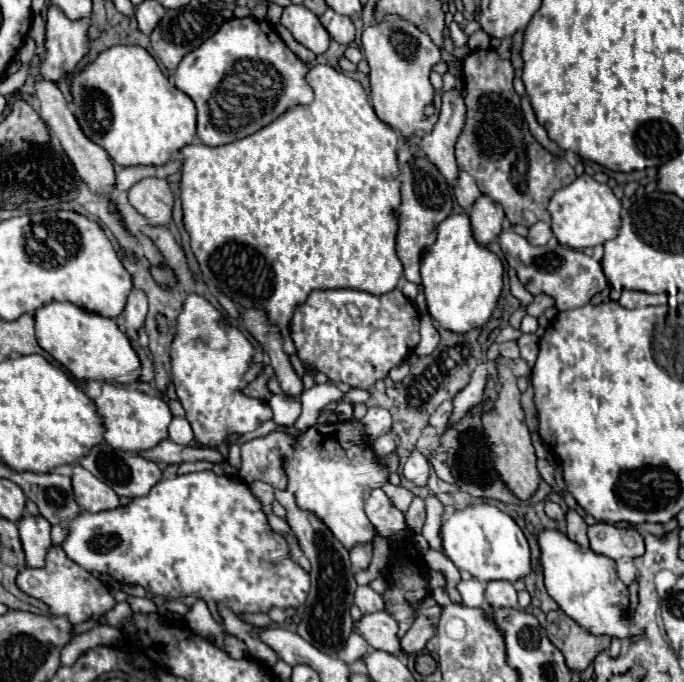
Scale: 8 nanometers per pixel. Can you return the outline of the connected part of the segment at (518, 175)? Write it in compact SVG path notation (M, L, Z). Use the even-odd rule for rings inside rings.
M494 49L472 51L464 59L464 75L466 125L456 139L460 171L474 177L480 195L498 203L512 225L532 227L538 221L550 223L548 197L576 179L574 169L564 159L556 161L530 133L520 109L520 97L512 87L514 67L510 61L498 59Z

